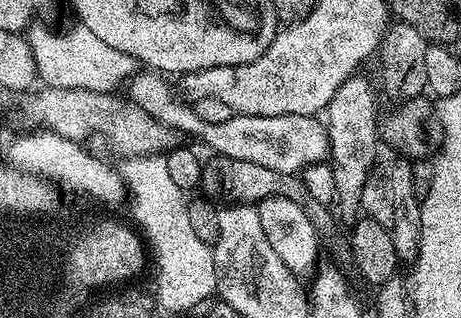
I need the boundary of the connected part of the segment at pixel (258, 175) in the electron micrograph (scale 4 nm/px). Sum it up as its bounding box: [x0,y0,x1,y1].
[201,154,337,233]

